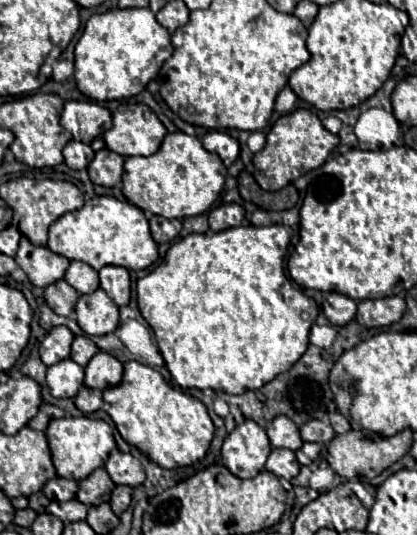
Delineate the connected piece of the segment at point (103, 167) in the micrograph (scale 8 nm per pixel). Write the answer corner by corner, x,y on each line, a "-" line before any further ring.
101,148
89,164
89,178
93,184
99,186
115,186
121,180
125,158

